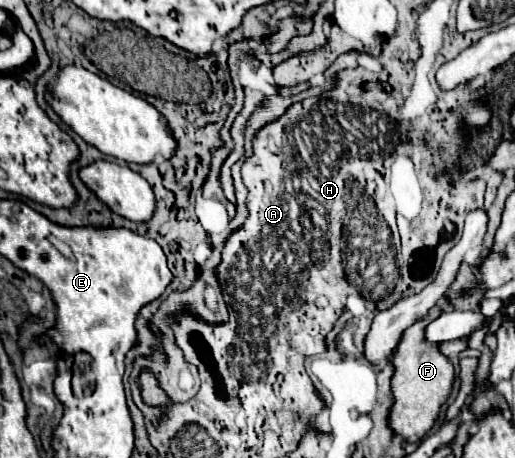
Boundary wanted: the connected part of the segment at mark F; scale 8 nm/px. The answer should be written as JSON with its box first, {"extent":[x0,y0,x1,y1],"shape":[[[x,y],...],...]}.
{"extent":[389,306,455,442],"shape":[[[433,306],[423,320],[415,322],[411,328],[403,332],[403,338],[393,354],[395,376],[391,380],[391,390],[395,396],[395,404],[391,408],[389,424],[395,430],[395,434],[407,438],[409,442],[421,440],[435,426],[441,406],[449,398],[455,382],[455,366],[451,364],[451,360],[445,354],[441,354],[439,344],[425,340],[425,326],[435,318],[439,318],[441,314],[443,308]]]}

